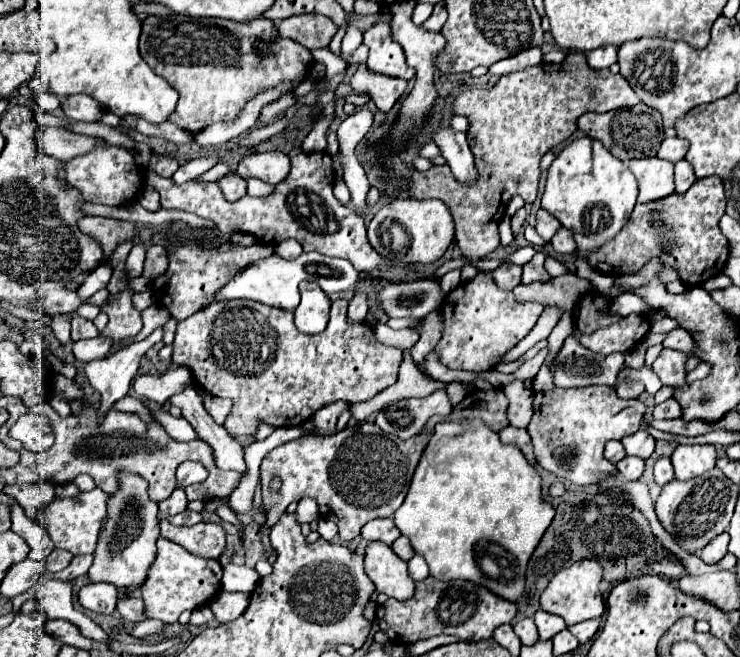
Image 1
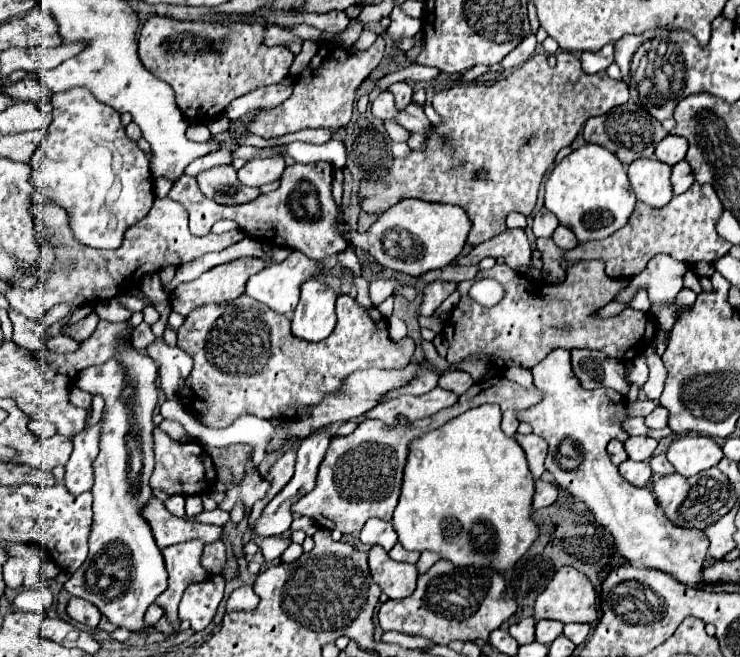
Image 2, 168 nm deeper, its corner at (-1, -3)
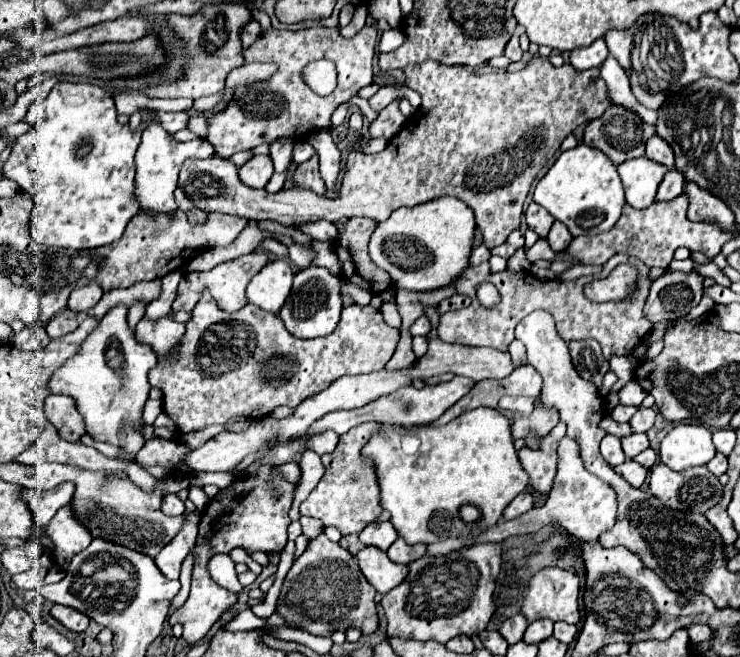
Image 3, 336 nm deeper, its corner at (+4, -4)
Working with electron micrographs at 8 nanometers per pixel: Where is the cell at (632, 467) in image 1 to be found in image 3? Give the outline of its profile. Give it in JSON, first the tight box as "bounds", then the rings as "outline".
{"bounds":[615,459,647,487],"outline":[[[627,459],[625,463],[617,465],[617,467],[615,467],[615,473],[621,475],[621,477],[623,477],[627,483],[631,483],[633,487],[641,487],[643,481],[645,481],[645,477],[647,477],[647,469],[641,467],[639,463],[635,463],[633,459]]]}

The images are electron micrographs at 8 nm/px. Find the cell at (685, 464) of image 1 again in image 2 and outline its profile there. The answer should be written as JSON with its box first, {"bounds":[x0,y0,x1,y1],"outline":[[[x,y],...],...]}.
{"bounds":[666,434,724,478],"outline":[[[686,434],[674,438],[666,454],[676,472],[686,478],[716,466],[724,456],[720,444],[714,438],[698,434]]]}

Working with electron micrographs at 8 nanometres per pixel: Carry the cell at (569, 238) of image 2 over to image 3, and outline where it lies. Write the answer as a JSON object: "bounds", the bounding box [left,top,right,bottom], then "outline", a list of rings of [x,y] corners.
{"bounds":[547,221,573,251],"outline":[[[559,221],[553,223],[553,227],[551,227],[549,235],[547,235],[547,241],[549,241],[549,245],[551,245],[553,251],[563,251],[563,249],[571,243],[571,239],[573,239],[573,235],[571,235],[569,229],[567,229],[563,223],[559,223]]]}

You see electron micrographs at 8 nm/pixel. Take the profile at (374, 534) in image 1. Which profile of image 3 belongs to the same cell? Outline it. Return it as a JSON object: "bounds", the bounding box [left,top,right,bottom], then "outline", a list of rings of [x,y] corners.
{"bounds":[359,521,397,551],"outline":[[[389,521],[371,523],[359,533],[359,541],[363,545],[373,545],[373,547],[379,547],[381,551],[387,551],[395,539],[397,539],[397,531],[393,529],[393,525]]]}

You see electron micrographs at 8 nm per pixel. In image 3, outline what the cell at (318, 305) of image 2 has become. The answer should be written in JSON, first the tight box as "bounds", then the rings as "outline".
{"bounds":[279,267,343,339],"outline":[[[307,267],[307,269],[295,273],[291,295],[285,301],[279,315],[281,315],[287,331],[293,337],[315,339],[315,337],[325,337],[325,335],[333,333],[333,329],[339,321],[341,307],[343,307],[343,303],[341,303],[341,293],[339,293],[339,279],[333,277],[325,267]]]}

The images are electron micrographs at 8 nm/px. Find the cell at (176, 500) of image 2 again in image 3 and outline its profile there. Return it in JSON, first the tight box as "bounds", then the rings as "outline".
{"bounds":[161,493,185,515],"outline":[[[169,493],[169,495],[163,497],[163,507],[161,507],[161,511],[163,511],[165,515],[183,515],[183,513],[185,513],[185,507],[183,507],[183,501],[181,501],[177,495]]]}

